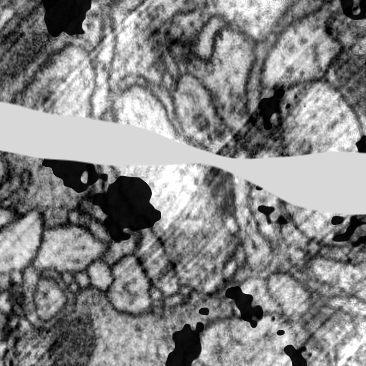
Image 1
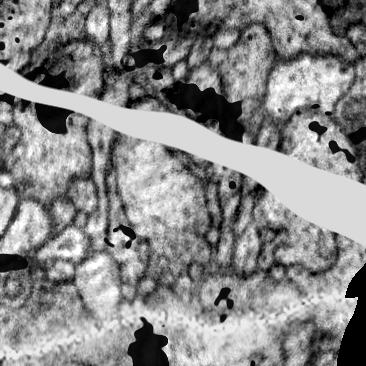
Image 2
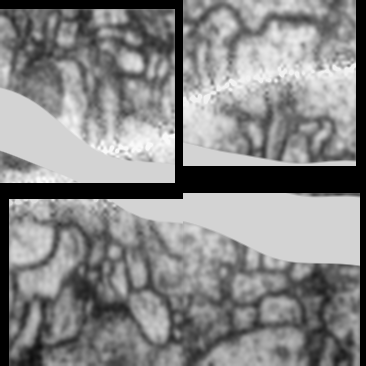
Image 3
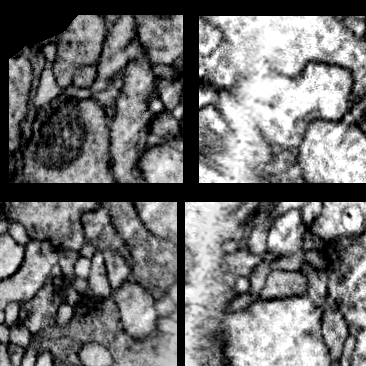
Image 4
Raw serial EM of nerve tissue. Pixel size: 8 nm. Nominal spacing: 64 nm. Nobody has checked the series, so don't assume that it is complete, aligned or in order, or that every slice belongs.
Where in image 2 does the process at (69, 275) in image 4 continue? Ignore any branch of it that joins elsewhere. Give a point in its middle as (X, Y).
(62, 214)

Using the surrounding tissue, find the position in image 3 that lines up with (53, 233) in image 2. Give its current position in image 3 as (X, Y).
(98, 256)

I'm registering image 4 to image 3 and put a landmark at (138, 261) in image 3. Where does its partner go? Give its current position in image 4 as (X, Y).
(116, 249)

